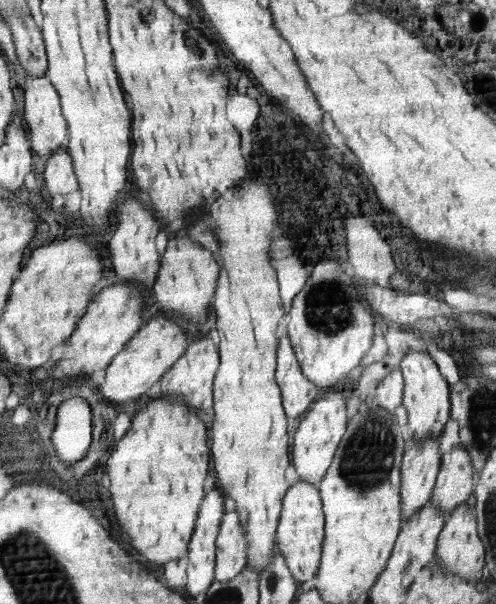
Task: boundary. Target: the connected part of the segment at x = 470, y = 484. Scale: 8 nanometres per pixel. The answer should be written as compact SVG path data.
M460 443L453 450L443 453L440 473L435 485L432 502L443 509L445 515L452 513L460 504L464 504L475 493L475 467L468 449Z

